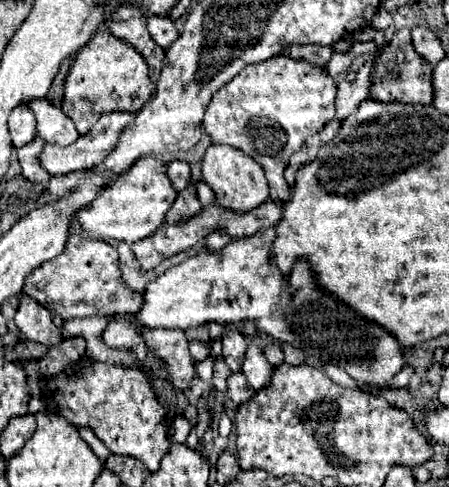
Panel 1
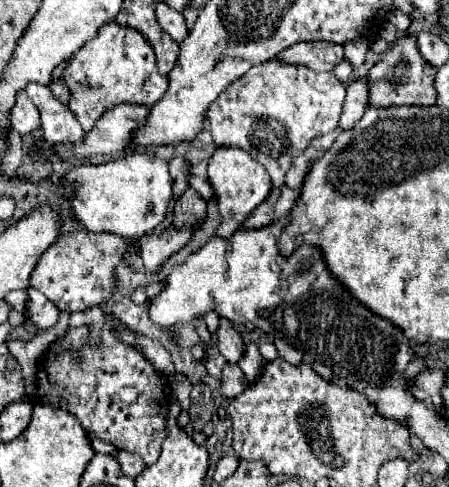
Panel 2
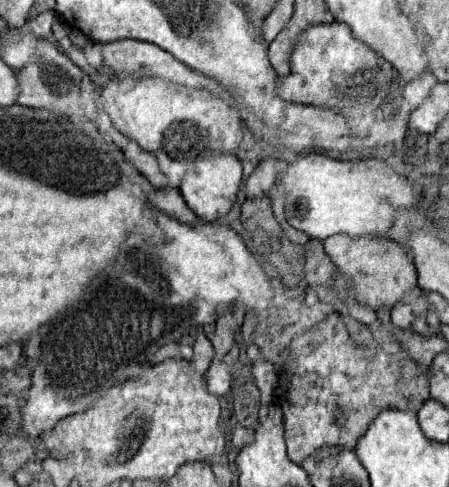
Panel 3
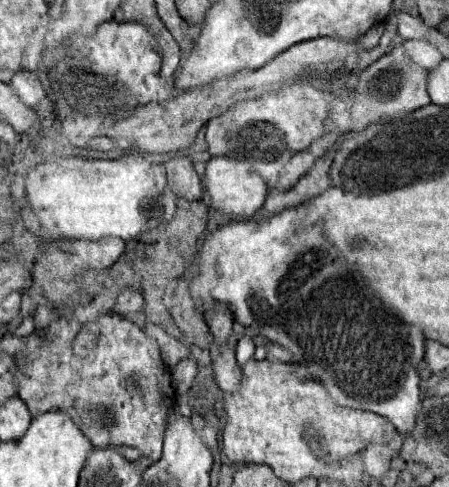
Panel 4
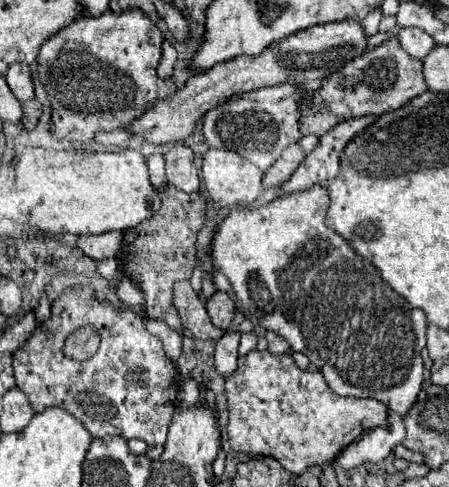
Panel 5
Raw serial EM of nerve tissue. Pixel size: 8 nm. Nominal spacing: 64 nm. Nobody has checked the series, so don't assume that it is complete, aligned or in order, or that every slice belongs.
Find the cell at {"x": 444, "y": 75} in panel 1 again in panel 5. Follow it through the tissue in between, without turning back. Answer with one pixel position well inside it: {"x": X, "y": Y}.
{"x": 444, "y": 69}

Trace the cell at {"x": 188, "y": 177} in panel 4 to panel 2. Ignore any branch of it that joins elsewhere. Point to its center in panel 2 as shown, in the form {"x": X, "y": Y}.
{"x": 203, "y": 187}

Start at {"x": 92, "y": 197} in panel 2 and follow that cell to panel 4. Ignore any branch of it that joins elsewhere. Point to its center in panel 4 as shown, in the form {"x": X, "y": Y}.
{"x": 77, "y": 198}

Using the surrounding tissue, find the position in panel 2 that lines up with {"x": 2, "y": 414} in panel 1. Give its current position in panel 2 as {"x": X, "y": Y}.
{"x": 0, "y": 402}

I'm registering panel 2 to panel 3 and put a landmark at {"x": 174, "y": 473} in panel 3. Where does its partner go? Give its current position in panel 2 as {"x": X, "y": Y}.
{"x": 274, "y": 473}

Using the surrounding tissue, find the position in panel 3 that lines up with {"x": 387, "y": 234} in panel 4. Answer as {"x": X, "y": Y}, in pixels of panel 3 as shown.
{"x": 61, "y": 234}

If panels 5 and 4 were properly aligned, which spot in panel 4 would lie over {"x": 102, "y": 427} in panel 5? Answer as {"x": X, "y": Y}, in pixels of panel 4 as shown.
{"x": 98, "y": 434}

